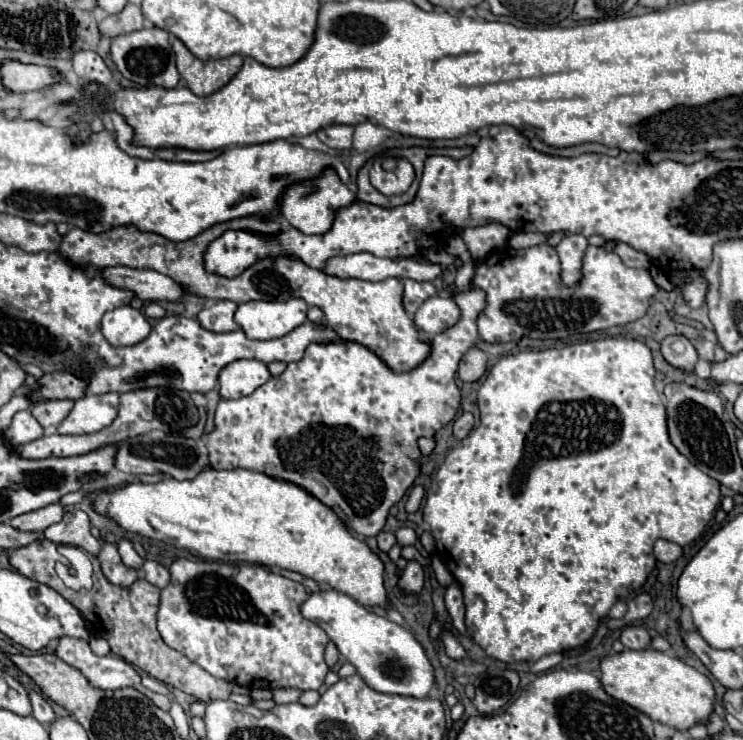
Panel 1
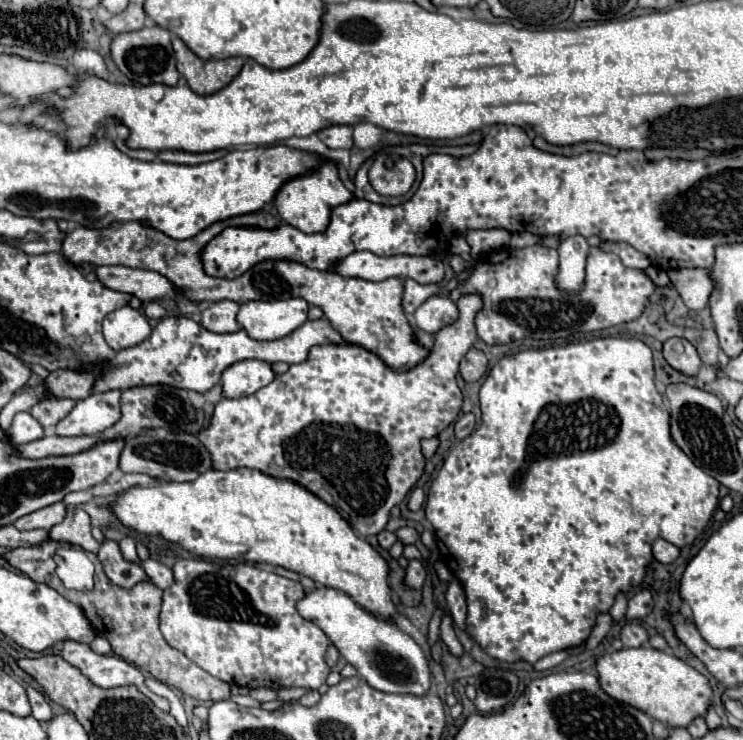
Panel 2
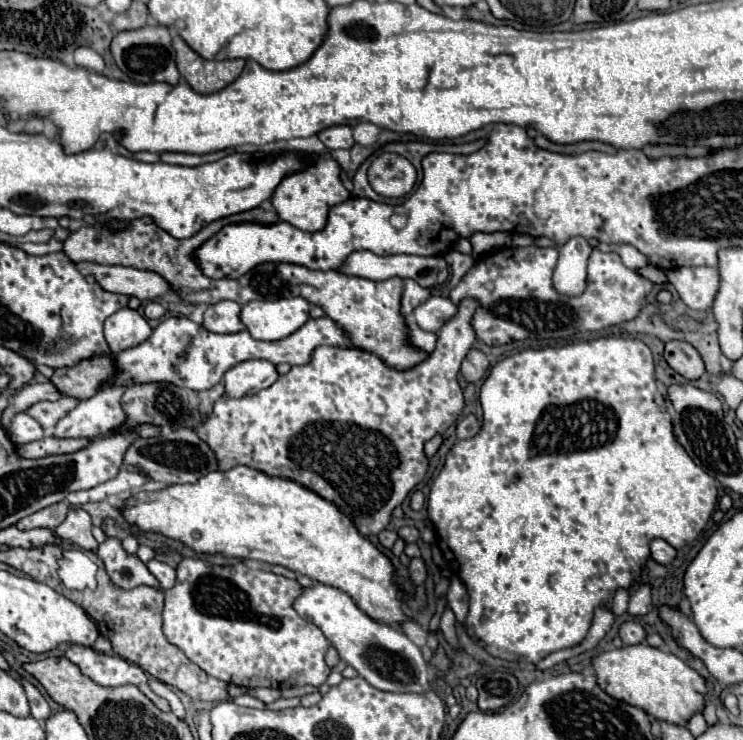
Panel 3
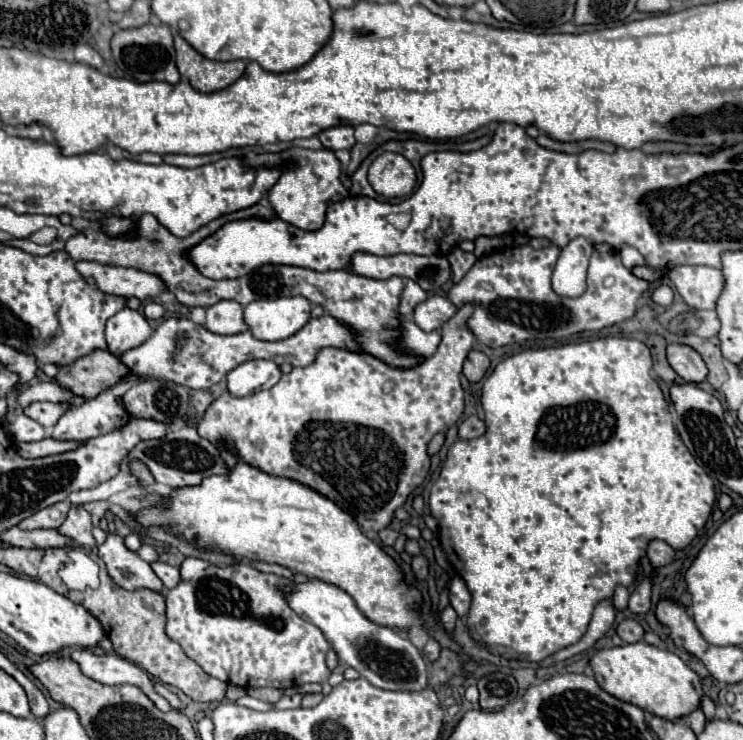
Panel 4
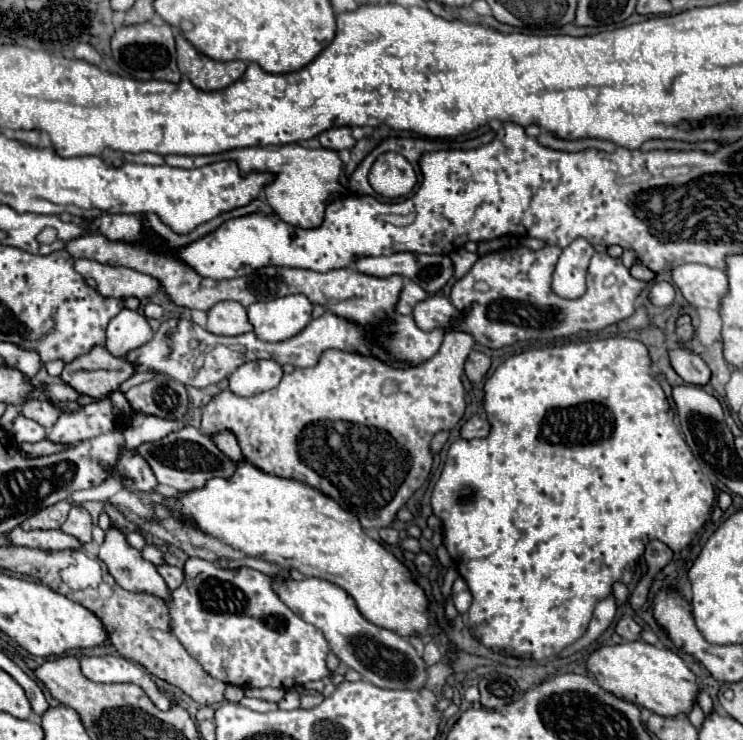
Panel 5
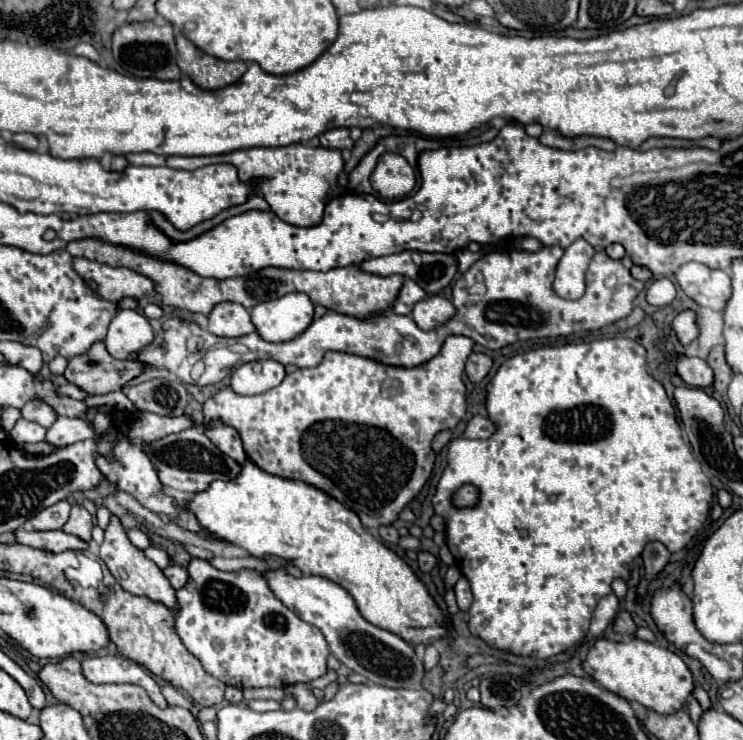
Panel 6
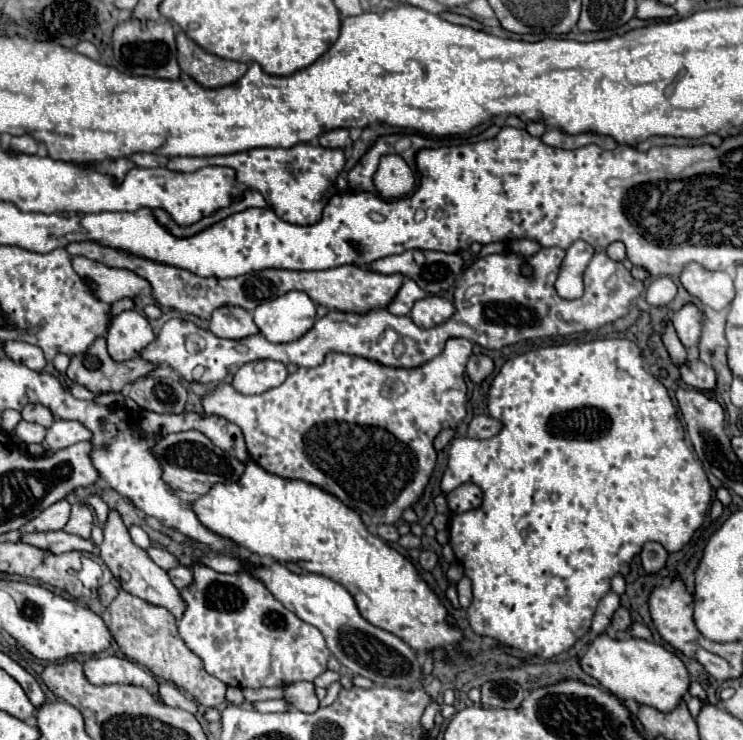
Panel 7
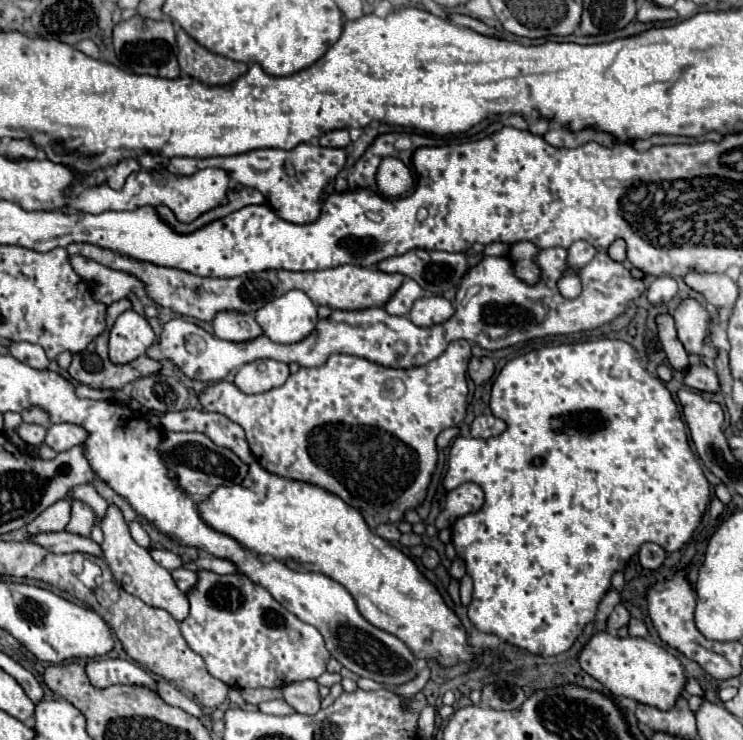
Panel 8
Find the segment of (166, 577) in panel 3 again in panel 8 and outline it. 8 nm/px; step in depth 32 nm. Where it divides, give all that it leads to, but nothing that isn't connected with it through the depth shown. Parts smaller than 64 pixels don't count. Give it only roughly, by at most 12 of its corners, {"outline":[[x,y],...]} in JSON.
{"outline":[[170,570],[176,586],[188,592],[196,584],[196,572]]}

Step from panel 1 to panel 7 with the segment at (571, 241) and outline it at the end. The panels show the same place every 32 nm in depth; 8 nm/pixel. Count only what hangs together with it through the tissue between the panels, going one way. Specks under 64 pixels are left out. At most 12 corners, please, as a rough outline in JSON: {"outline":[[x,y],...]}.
{"outline":[[576,240],[566,250],[554,284],[562,298],[584,292],[583,274],[594,248]]}

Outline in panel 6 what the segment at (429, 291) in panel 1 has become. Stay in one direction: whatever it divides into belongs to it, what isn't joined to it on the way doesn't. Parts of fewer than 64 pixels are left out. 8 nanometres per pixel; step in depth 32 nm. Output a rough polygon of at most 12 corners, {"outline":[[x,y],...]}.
{"outline":[[406,278],[396,314],[410,314],[414,304],[426,298],[426,292],[414,280]]}

